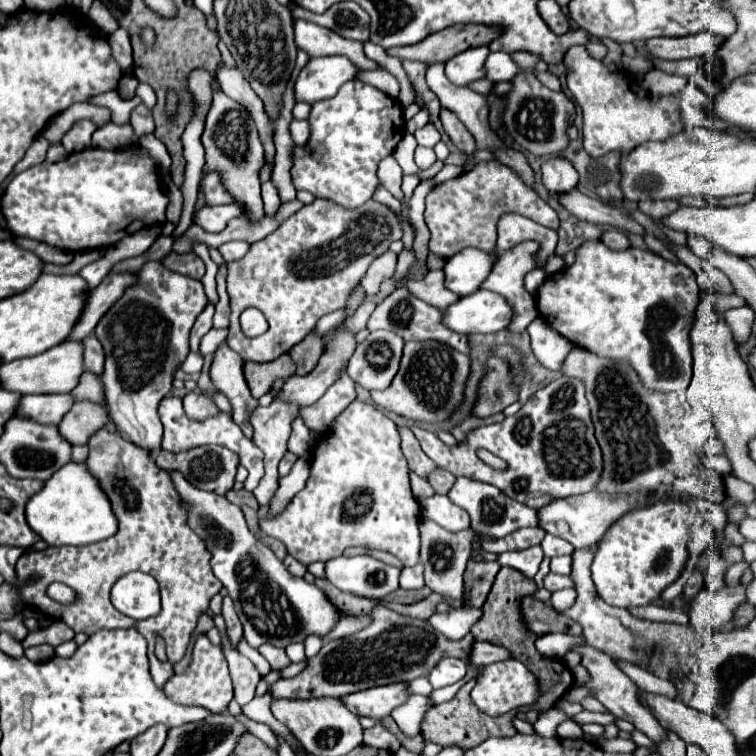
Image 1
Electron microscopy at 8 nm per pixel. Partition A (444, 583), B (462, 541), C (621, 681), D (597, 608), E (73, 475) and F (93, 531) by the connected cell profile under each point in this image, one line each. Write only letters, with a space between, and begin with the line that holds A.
A B
C
D
E F

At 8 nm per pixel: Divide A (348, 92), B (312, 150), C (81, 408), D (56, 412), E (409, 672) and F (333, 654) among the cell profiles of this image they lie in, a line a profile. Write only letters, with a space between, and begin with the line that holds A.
A B
C
D
E F

